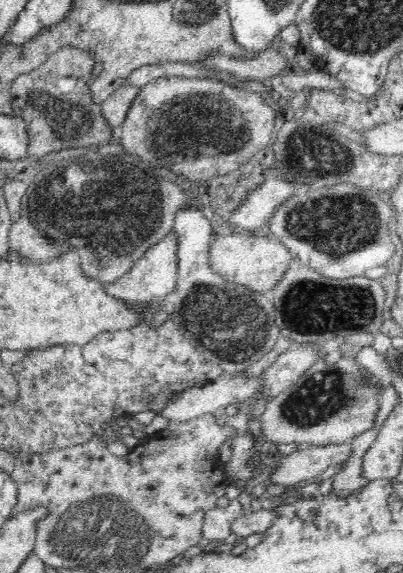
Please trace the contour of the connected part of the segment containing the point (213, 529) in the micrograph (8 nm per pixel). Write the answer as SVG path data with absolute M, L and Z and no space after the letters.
M238 499L231 500L227 508L216 507L208 511L202 526L202 538L224 542L232 534L231 524L240 518L241 514L241 505Z

